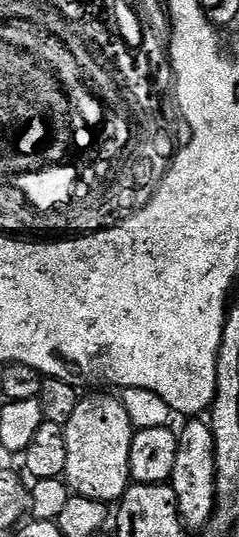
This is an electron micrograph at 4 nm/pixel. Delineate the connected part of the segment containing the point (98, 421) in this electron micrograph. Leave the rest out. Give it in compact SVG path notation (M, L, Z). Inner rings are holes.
M90 393L79 398L72 421L66 423L68 441L68 465L65 481L71 492L80 498L114 505L121 500L125 491L132 486L130 478L130 458L132 457L132 437L136 428L124 409L121 398L110 393Z

